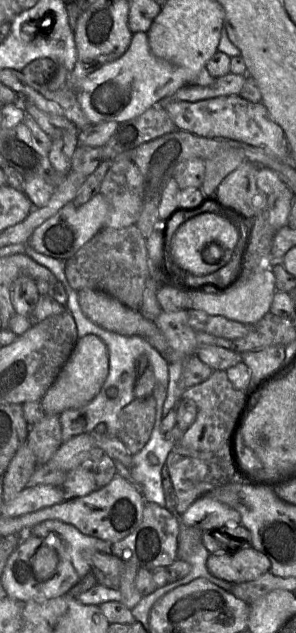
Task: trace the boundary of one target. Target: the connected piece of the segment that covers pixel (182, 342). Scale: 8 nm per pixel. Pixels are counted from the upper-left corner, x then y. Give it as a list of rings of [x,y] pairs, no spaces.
[[[188,310],[175,312],[161,311],[154,321],[164,334],[172,350],[168,352],[168,389],[163,405],[163,417],[182,399],[182,367],[186,357],[195,355],[196,350],[204,345],[216,345],[232,350],[232,340],[196,331],[188,324]]]

